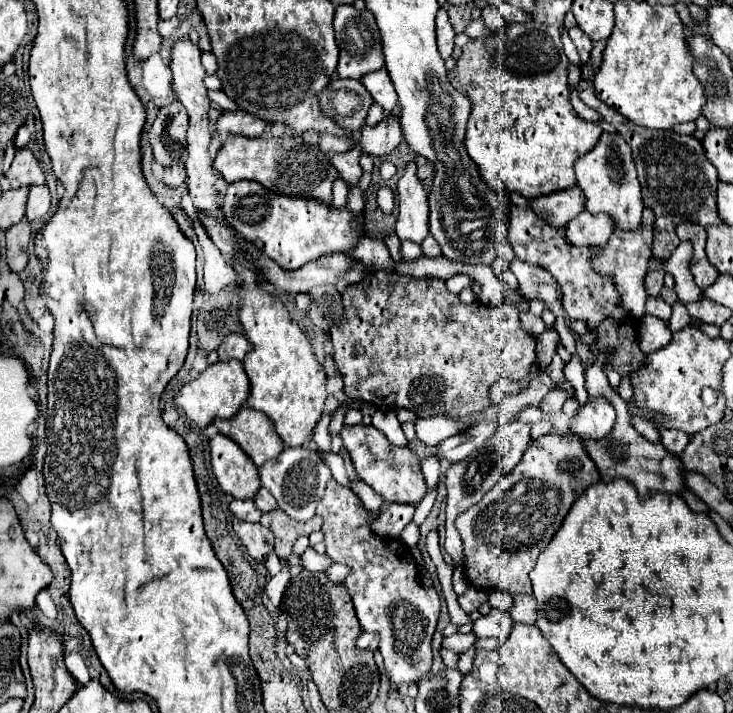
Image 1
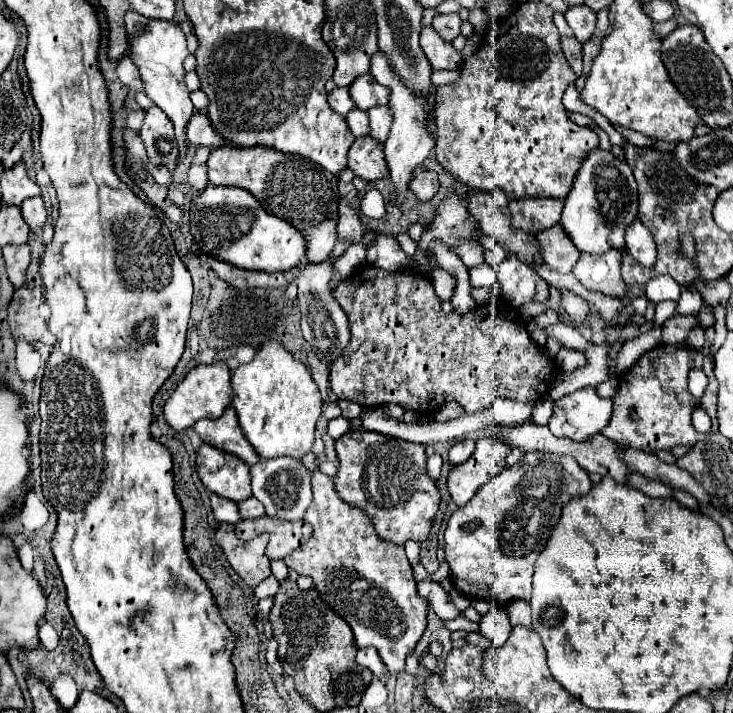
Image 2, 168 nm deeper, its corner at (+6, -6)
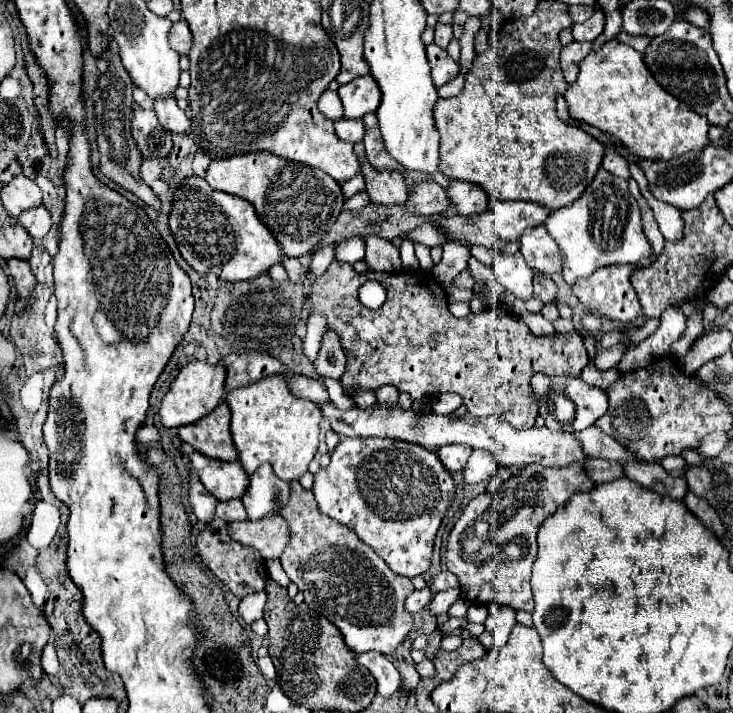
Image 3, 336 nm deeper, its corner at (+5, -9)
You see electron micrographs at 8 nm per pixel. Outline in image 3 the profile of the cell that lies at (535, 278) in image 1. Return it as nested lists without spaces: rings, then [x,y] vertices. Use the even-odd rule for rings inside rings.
[[[500,251],[492,269],[498,281],[518,299],[526,301],[528,297],[532,297],[532,269],[526,267],[526,261],[522,259],[520,253],[508,255]]]

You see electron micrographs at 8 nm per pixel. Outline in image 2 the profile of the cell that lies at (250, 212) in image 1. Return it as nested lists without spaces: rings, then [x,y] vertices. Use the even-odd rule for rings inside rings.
[[[207,186],[189,210],[191,234],[199,248],[233,266],[265,272],[287,272],[307,260],[305,234],[287,220],[271,216],[253,194],[233,186]]]

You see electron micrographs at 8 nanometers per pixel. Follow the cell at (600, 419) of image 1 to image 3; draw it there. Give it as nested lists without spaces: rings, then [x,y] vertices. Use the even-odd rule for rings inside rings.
[[[536,373],[530,379],[530,389],[534,393],[534,399],[538,401],[538,413],[544,417],[546,427],[556,431],[566,431],[566,433],[574,433],[574,431],[582,431],[586,427],[590,427],[598,417],[604,415],[608,403],[606,403],[606,393],[598,387],[592,387],[588,383],[582,381],[582,377],[548,377],[542,373]]]

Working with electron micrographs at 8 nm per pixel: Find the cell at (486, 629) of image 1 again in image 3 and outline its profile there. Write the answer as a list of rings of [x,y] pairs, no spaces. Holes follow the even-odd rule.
[[[490,605],[488,607],[488,621],[486,621],[486,629],[492,633],[496,647],[506,645],[510,631],[516,623],[516,611],[512,607],[506,605]]]

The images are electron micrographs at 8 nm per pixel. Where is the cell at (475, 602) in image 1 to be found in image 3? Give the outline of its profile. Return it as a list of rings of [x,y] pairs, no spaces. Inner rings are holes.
[[[424,587],[420,591],[412,591],[406,597],[406,611],[408,613],[418,613],[422,607],[426,607],[430,603],[430,589]]]

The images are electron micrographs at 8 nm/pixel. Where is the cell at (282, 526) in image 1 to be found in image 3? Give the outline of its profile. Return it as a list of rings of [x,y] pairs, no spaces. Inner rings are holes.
[[[276,513],[260,521],[232,521],[228,523],[228,535],[242,545],[258,549],[264,559],[278,559],[290,537],[286,521]]]

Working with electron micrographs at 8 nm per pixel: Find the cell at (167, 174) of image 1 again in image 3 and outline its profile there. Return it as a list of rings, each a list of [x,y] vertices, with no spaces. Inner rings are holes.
[[[144,159],[142,165],[140,165],[140,177],[144,183],[150,183],[150,181],[156,181],[160,179],[160,173],[162,173],[162,165],[156,161],[156,159]]]

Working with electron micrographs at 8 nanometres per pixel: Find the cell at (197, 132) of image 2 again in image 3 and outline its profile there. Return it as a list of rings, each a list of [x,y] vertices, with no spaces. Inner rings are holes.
[[[174,97],[154,99],[154,111],[158,115],[160,125],[166,127],[168,131],[174,131],[174,133],[188,133],[190,131],[190,119],[174,103]]]

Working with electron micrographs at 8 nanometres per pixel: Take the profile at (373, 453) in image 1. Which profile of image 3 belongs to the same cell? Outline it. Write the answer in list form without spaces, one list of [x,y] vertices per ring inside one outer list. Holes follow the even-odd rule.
[[[342,437],[330,465],[314,475],[312,493],[324,515],[356,531],[394,573],[412,579],[432,565],[434,537],[456,485],[434,451],[394,439]]]

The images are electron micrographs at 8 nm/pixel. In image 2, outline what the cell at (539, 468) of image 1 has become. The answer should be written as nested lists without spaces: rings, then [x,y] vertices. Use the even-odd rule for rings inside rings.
[[[539,450],[523,454],[515,466],[505,468],[499,476],[485,484],[469,500],[469,504],[457,508],[449,518],[445,528],[445,560],[451,566],[453,586],[467,598],[493,600],[499,604],[511,600],[529,600],[533,564],[559,522],[563,506],[571,498],[587,494],[591,486],[593,482],[589,474],[571,456],[553,456]]]

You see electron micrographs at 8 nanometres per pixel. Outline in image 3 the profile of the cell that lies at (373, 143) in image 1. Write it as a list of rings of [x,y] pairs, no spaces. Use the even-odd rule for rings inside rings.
[[[356,143],[354,147],[354,153],[358,155],[358,161],[362,165],[362,173],[366,177],[366,193],[370,195],[370,201],[380,205],[404,205],[408,199],[404,177],[398,171],[378,171],[378,175],[374,175],[374,171],[370,171],[370,165],[366,163],[362,143]]]

